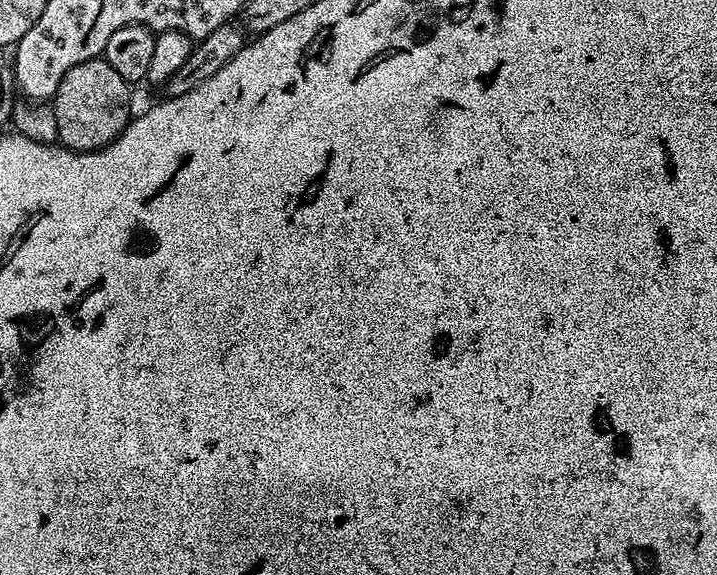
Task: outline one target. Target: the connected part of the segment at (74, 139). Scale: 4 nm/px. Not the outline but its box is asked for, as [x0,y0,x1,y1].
[50,58,133,152]

